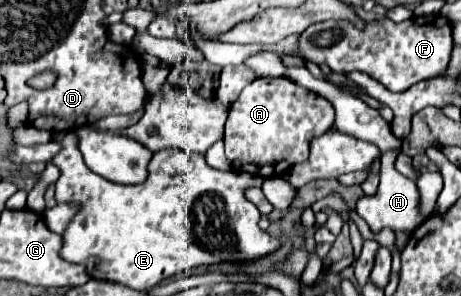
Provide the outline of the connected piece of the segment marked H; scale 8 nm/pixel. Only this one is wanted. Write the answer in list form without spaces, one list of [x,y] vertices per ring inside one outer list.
[[[391,149],[381,155],[381,183],[379,183],[377,195],[373,195],[373,197],[365,195],[357,201],[357,213],[359,213],[359,217],[363,217],[369,223],[371,231],[379,231],[383,227],[391,227],[393,231],[399,231],[399,229],[413,231],[425,221],[425,217],[421,217],[421,211],[419,211],[421,193],[419,193],[417,185],[393,169],[397,155],[399,155],[399,149]]]

